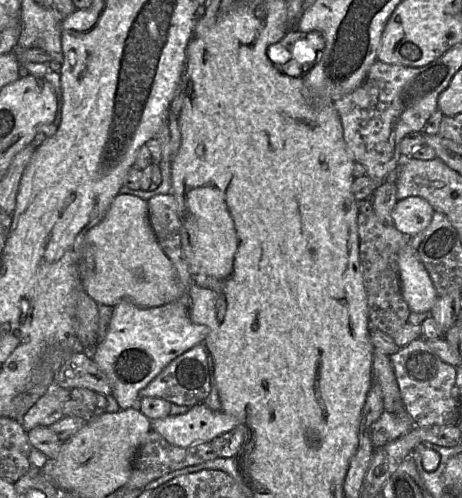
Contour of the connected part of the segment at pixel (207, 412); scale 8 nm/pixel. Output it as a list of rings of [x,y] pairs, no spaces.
[[[204,403],[191,406],[185,414],[151,420],[152,430],[179,447],[211,442],[238,425],[235,417],[221,410],[211,410]]]

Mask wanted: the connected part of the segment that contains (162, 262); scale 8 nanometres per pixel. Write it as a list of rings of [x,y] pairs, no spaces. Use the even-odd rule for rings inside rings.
[[[127,194],[115,196],[103,219],[85,235],[81,284],[97,304],[110,306],[129,300],[140,307],[156,307],[187,298],[187,289],[180,283],[173,263],[162,250],[150,224],[147,201]]]

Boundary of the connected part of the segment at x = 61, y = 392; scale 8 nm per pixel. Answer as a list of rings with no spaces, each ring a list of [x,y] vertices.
[[[56,383],[33,405],[22,418],[22,427],[29,432],[35,427],[49,427],[64,417],[64,404],[71,399],[71,390]]]

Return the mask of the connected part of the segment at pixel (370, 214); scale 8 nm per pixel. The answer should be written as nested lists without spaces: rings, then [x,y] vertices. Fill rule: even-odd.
[[[371,198],[358,203],[359,259],[367,294],[369,321],[372,327],[392,338],[408,322],[410,315],[402,295],[398,268],[398,253],[409,243],[410,237],[398,231],[394,225],[382,224],[376,217]]]

